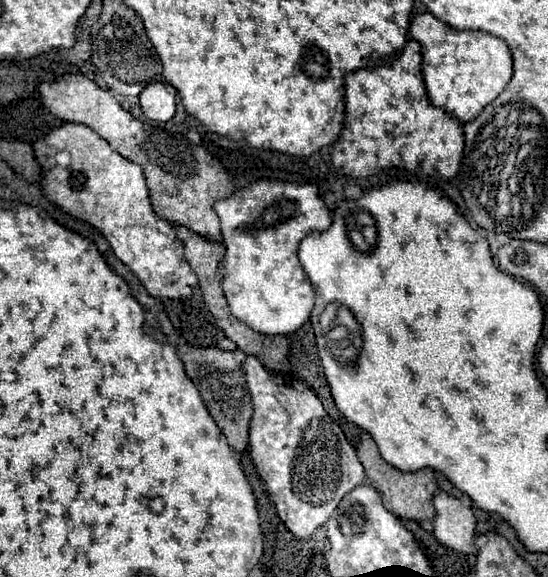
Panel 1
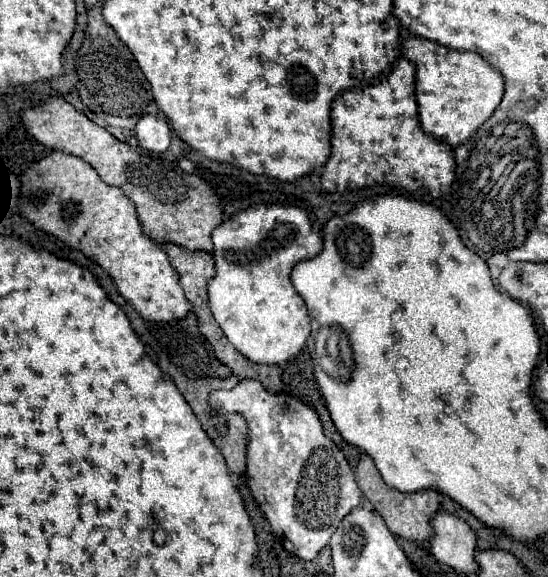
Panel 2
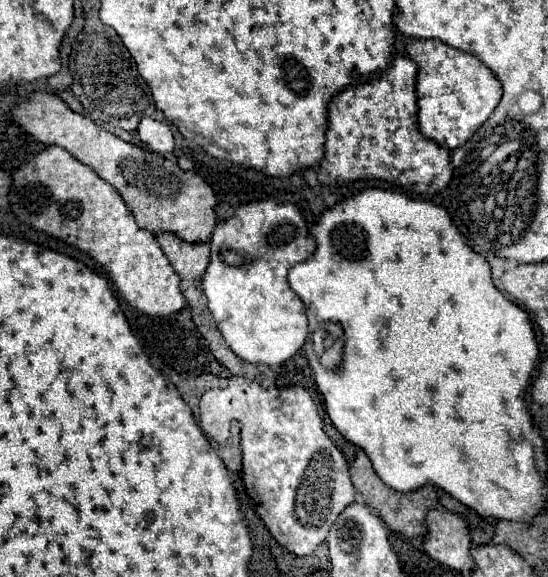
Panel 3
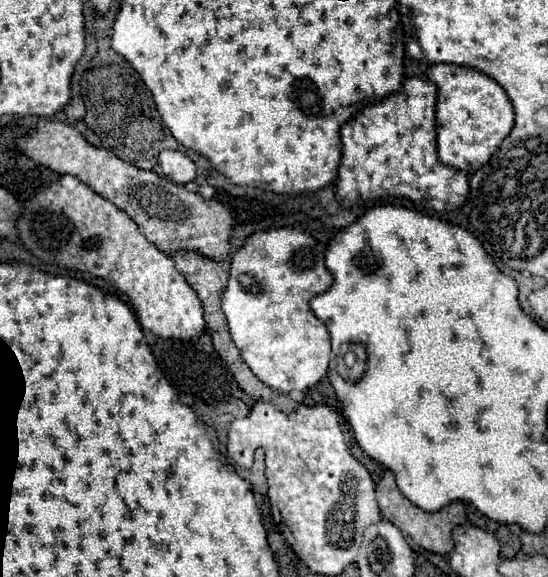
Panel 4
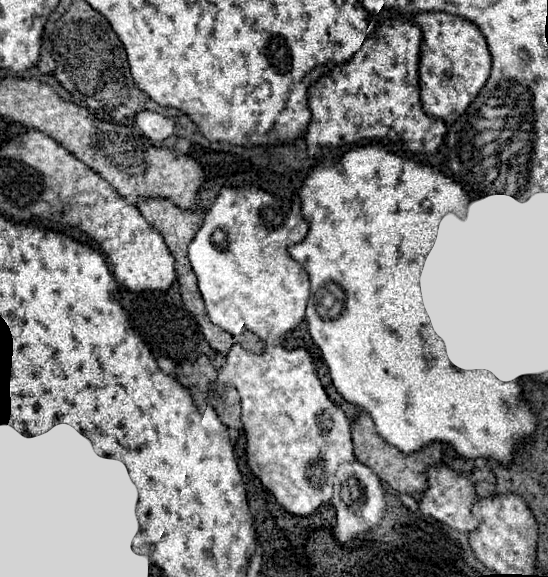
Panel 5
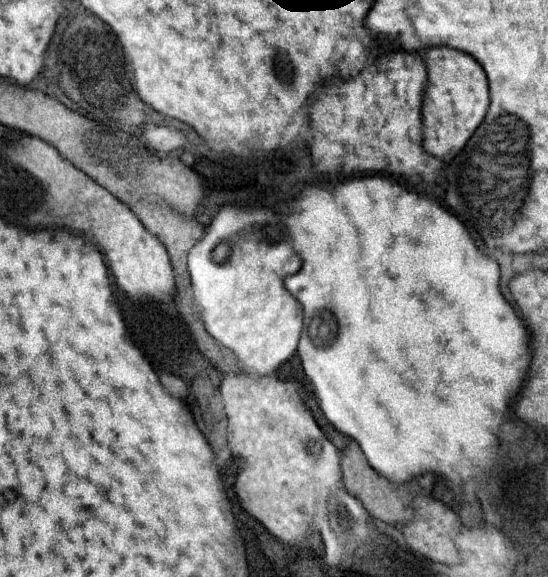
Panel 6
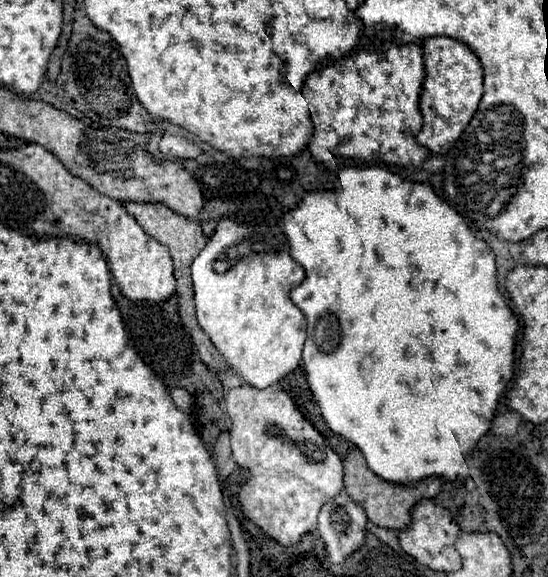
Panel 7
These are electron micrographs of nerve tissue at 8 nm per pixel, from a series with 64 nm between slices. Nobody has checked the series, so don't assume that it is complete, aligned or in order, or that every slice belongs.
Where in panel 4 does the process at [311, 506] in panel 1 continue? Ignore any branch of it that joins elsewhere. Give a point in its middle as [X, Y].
[322, 498]

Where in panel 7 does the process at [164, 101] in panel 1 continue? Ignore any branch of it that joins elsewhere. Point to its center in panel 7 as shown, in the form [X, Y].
[170, 146]

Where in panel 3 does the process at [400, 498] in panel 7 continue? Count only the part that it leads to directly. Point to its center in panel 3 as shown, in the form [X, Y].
[405, 512]

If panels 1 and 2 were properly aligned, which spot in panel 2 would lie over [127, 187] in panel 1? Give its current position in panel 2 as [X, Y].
[122, 218]

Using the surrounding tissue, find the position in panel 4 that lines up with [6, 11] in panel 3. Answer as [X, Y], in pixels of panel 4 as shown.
[22, 46]

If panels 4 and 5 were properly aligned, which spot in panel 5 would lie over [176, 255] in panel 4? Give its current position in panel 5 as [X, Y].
[151, 212]

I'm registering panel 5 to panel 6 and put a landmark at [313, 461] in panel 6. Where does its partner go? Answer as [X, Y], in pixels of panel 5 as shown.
[322, 430]

